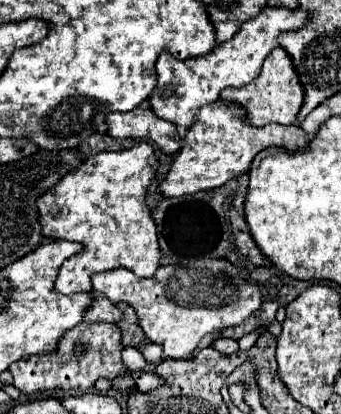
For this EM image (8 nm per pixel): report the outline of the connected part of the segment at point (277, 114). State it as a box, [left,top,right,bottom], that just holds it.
[221,47,303,127]

